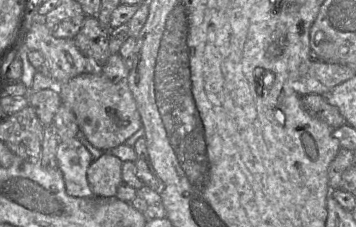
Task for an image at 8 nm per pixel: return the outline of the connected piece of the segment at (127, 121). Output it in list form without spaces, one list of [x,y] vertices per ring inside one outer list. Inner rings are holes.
[[[97,70],[78,75],[56,85],[62,104],[74,113],[80,132],[97,149],[107,151],[135,134],[142,120],[127,81],[113,83]]]

